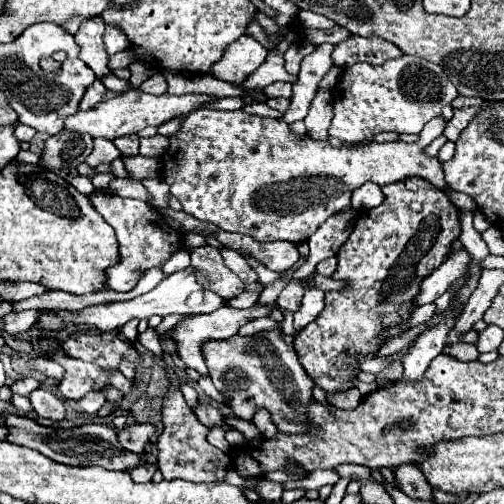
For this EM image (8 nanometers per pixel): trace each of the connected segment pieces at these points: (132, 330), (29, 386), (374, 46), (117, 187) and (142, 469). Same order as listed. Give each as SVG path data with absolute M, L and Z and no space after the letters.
M132 319L125 323L125 325L123 325L123 329L121 329L121 331L123 331L123 337L129 341L129 345L131 345L131 347L135 347L135 343L137 343L137 335L139 335L139 333L137 333L138 323L138 319Z
M24 378L22 380L16 381L11 387L11 391L14 394L29 396L29 394L37 389L40 383L34 378Z
M351 35L347 41L335 45L335 49L331 51L333 65L337 67L351 67L363 61L371 65L381 65L401 55L403 51L399 47L381 37L359 37L359 35Z
M111 179L109 183L109 191L119 195L119 197L133 197L133 199L141 199L141 201L147 201L151 199L151 195L145 191L145 187L141 185L141 181L135 181L135 179Z
M145 463L145 465L133 467L133 469L129 471L129 475L131 475L131 479L133 479L135 483L149 483L155 471L157 471L157 467L155 467L153 463Z

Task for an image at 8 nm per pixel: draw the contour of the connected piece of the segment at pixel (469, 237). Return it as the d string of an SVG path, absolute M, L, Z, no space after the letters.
M459 209L459 221L462 229L459 241L467 247L471 259L475 259L475 263L479 263L479 259L485 259L489 255L489 249L481 237L481 233L473 226L473 213L467 209Z

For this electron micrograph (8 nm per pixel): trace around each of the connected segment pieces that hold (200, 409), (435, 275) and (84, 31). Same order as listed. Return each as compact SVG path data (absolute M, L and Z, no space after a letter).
M197 401L197 405L195 405L195 409L193 409L193 411L197 413L199 421L201 421L203 425L207 425L207 427L221 425L221 427L225 427L225 431L227 431L227 429L231 429L231 427L223 425L223 417L221 417L221 413L217 411L217 407L213 407L213 405L211 405L211 403L207 403L207 401Z
M459 249L451 259L447 259L439 269L435 269L429 277L423 279L417 297L413 299L413 305L425 305L425 303L433 303L437 297L441 297L449 285L451 279L455 279L455 275L459 275L459 271L463 271L463 263L467 263L467 251Z
M89 17L81 23L79 31L75 33L75 41L79 43L79 59L83 59L97 77L103 77L107 73L111 73L107 69L107 53L105 53L105 45L103 45L103 31L105 31L105 23L103 19L97 17Z

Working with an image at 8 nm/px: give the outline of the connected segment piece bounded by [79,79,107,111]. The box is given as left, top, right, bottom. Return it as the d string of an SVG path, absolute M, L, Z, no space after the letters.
M95 79L95 83L87 87L87 91L85 91L83 99L81 99L79 109L81 109L81 111L87 111L87 109L95 107L97 103L101 103L105 97L107 97L107 89L105 89L105 85L103 85L99 79Z

